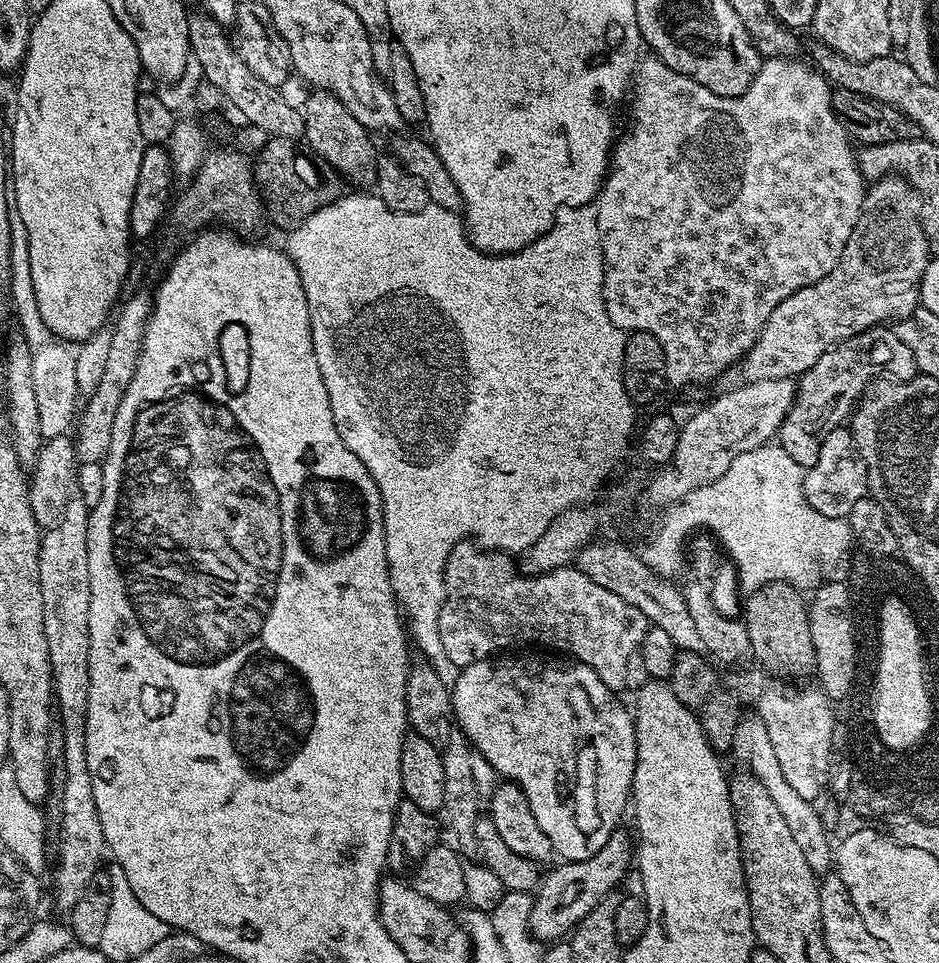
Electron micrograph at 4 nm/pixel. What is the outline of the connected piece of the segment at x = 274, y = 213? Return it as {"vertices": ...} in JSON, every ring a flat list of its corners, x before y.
{"vertices":[[274,136,265,142,254,160,256,186,266,205,267,219,283,230,294,229,306,222,306,218,322,206,333,204,346,188,341,175,333,170,325,171,323,180,316,169,317,161,307,151,299,152,296,146,296,140]]}

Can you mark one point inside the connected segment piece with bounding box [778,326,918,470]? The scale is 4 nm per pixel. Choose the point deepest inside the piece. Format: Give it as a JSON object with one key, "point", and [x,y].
{"point":[844,371]}

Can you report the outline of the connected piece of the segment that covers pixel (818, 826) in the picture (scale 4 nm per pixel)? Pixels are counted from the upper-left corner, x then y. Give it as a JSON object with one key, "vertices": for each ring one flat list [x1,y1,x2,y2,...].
{"vertices":[[744,714,737,724,737,730,734,732,731,755,736,755,741,760,743,767,747,771,753,772,766,786,770,793,770,798,778,805,778,810,782,813,782,818,786,818,786,826,794,830,794,838,798,838,798,847,802,850,802,855,806,857,806,862,818,874,824,874,833,867,834,848,830,843,828,845,828,836,824,833,824,824,820,821,820,816,816,813,817,805,811,800,802,798,790,782,786,782,786,777,782,774,782,766,778,766,778,757,774,754,774,745,770,743,770,734,766,734,766,726,762,718,755,714]]}

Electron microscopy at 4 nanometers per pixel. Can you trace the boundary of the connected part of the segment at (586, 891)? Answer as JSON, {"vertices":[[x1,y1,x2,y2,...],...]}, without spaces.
{"vertices":[[617,826,610,834,610,838,606,838,606,846,602,846,602,850,598,850,598,854,594,854,585,860,557,863,557,868,549,867,547,869,549,872,545,871,543,873,542,879,534,892,528,920,529,930,537,940,541,942,559,941,563,937,560,935,563,932,564,935,571,933,576,924,582,922,582,918,586,918,586,914,590,914,590,910,594,910,594,906,598,906,598,902,602,902,602,898,613,895,617,891,616,887,619,886,620,879,627,874,628,867,631,864,633,867,634,864,634,836,629,829,628,832,624,829,624,826]]}

